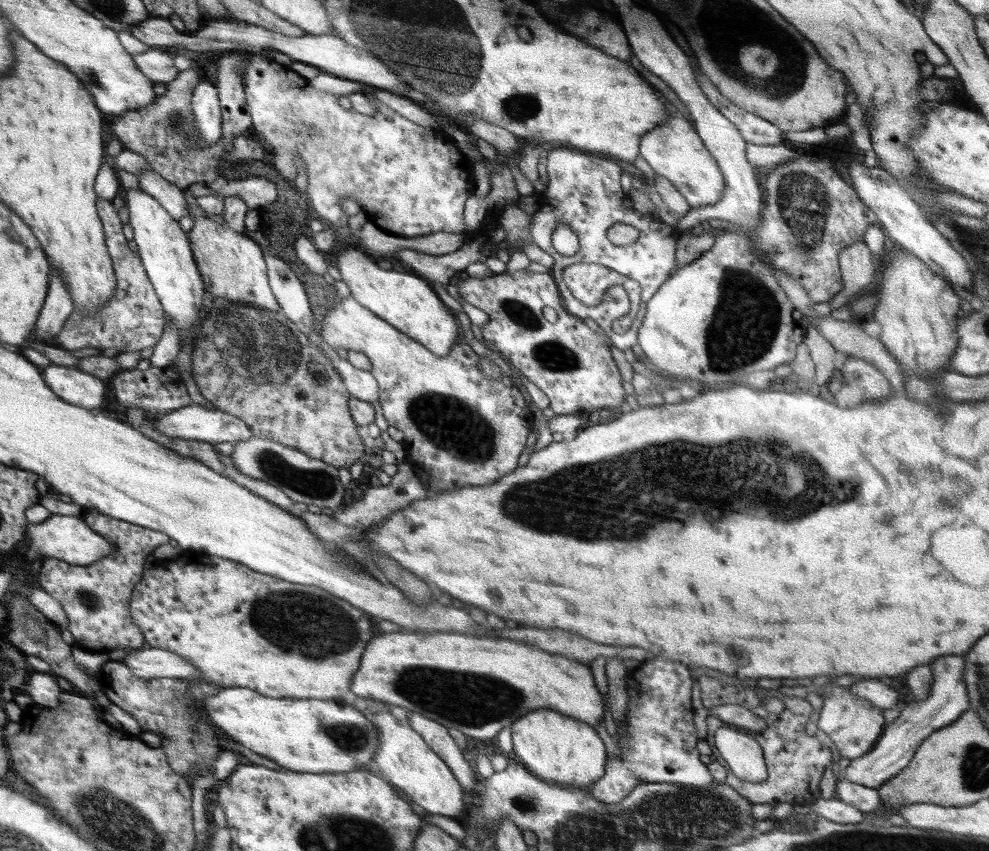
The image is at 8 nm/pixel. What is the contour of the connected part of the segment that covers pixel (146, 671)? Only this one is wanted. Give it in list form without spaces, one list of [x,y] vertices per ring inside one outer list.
[[[144,646],[140,649],[133,649],[128,654],[124,653],[122,663],[130,667],[136,678],[144,680],[156,678],[201,678],[200,672],[176,653]]]

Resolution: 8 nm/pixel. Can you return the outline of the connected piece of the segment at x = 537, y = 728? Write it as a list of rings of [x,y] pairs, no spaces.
[[[550,709],[533,710],[517,718],[509,728],[513,740],[513,760],[522,763],[538,778],[549,783],[556,783],[563,787],[578,787],[589,789],[593,782],[605,775],[605,764],[608,758],[604,742],[599,738],[597,730],[576,720],[563,715],[560,711]]]

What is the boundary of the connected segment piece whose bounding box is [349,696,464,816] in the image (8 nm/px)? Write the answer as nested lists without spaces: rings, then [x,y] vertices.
[[[358,696],[349,705],[359,710],[378,729],[379,749],[373,754],[373,760],[382,770],[383,776],[394,786],[403,790],[413,803],[428,813],[456,816],[464,808],[462,784],[455,777],[451,767],[439,757],[438,752],[433,751],[426,740],[412,730],[411,722],[408,722],[409,711],[401,706],[383,704],[378,700],[366,700]]]

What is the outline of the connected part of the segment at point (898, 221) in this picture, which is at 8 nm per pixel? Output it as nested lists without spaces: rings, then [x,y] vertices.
[[[851,160],[848,165],[852,187],[860,201],[876,215],[884,233],[897,245],[897,248],[923,260],[933,271],[954,285],[970,288],[973,282],[971,270],[962,255],[958,254],[936,227],[928,220],[928,214],[901,185],[900,182],[882,167],[868,168],[859,160]]]

